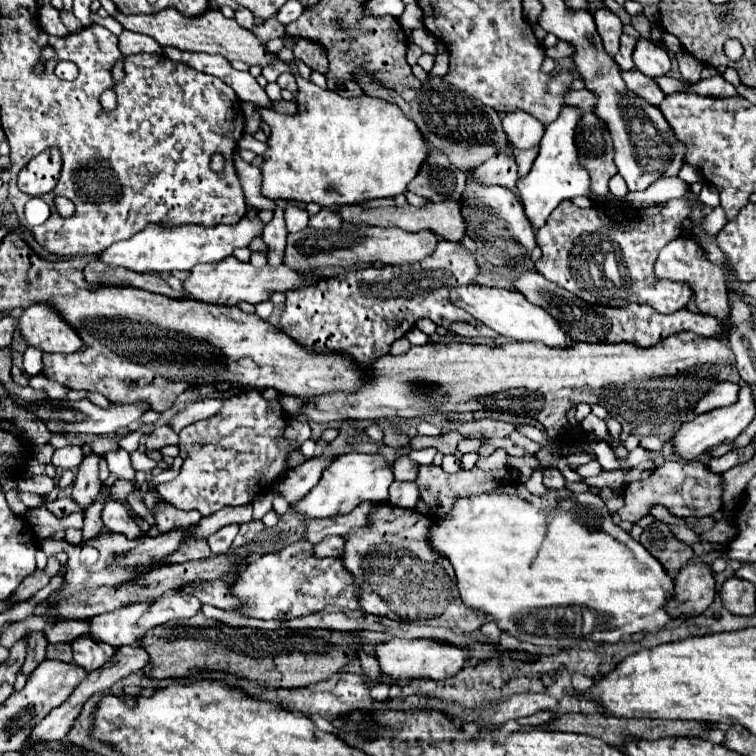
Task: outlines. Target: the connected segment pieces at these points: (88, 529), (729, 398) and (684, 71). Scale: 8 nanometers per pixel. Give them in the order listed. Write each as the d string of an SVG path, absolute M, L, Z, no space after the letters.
M103 498L84 511L83 543L106 529L101 520L101 513L107 500L108 498Z
M728 381L718 383L714 389L710 389L704 395L704 399L700 399L700 403L696 405L696 415L736 403L738 401L738 391L740 391L738 383L728 383Z
M678 51L676 53L676 61L678 61L680 75L684 81L695 83L700 80L700 75L704 68L703 63L700 63L700 61L686 51Z

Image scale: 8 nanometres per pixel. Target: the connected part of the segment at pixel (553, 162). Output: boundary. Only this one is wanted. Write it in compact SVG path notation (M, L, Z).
M562 107L558 119L554 123L550 123L544 131L544 137L540 141L540 153L538 153L530 173L516 183L516 189L518 189L524 209L526 209L526 217L534 229L544 227L550 213L562 201L576 197L576 195L590 193L588 171L582 171L582 167L578 165L576 143L574 143L574 129L576 129L576 123L580 121L580 115L582 115L582 111L578 107Z

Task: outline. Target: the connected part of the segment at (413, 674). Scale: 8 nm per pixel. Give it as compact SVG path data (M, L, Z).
M390 639L374 647L374 657L378 659L382 673L394 683L410 679L448 679L466 665L464 653L456 651L456 647L440 647L440 643L424 643L424 639Z

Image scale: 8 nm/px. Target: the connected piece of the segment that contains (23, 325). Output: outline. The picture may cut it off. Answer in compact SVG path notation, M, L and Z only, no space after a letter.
M44 305L24 309L18 331L28 347L36 347L42 353L74 353L82 345L76 331Z

